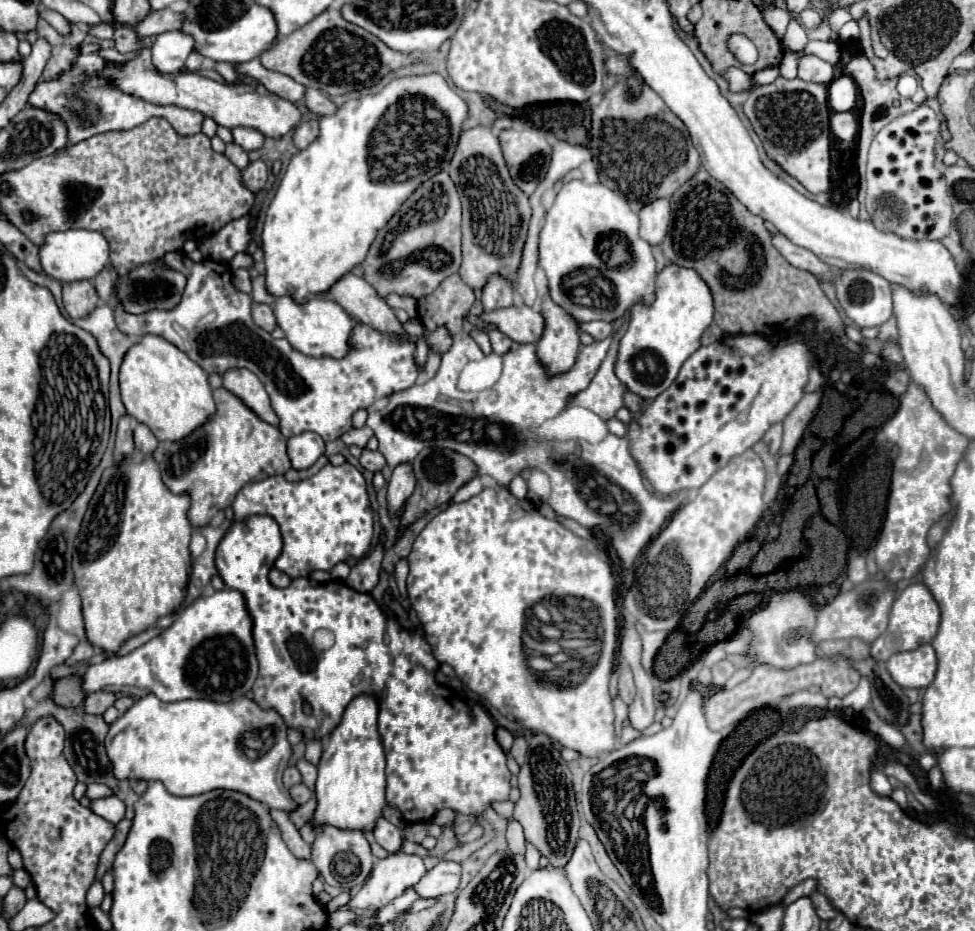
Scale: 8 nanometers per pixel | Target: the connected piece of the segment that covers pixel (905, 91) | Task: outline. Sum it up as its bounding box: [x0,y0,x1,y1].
[898,74,918,98]

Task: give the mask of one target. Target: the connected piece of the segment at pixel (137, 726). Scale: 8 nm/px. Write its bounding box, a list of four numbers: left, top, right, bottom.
[106,694,296,814]

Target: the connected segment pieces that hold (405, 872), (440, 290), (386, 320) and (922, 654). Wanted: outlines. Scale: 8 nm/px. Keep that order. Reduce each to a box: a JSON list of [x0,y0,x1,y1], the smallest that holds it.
[[348,854,426,908],[418,274,472,334],[330,272,408,338],[886,644,936,688]]

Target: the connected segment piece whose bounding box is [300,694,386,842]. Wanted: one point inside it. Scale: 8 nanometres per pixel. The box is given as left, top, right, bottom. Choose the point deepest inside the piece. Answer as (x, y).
(351, 781)

